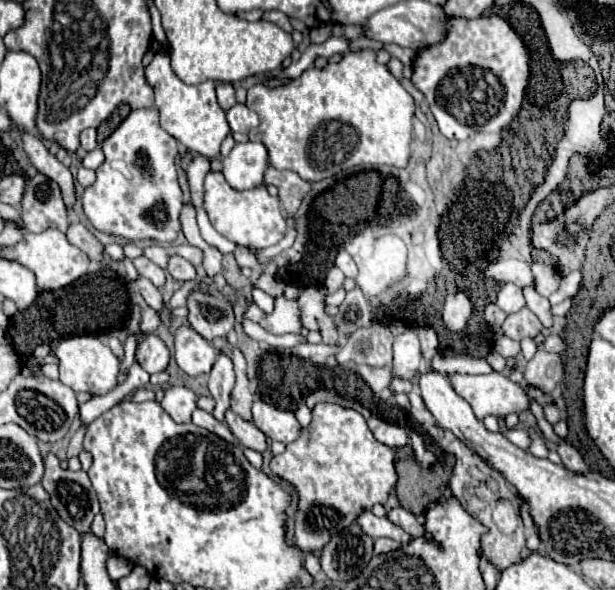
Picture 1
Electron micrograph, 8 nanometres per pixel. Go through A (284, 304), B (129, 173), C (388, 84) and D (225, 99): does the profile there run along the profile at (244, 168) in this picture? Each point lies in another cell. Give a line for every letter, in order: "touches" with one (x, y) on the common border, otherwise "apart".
A: apart
B: apart
C: touches (263, 146)
D: apart

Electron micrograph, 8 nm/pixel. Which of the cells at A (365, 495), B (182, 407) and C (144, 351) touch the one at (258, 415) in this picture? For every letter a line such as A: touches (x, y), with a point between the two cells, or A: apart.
A: touches (296, 438)
B: apart
C: apart

